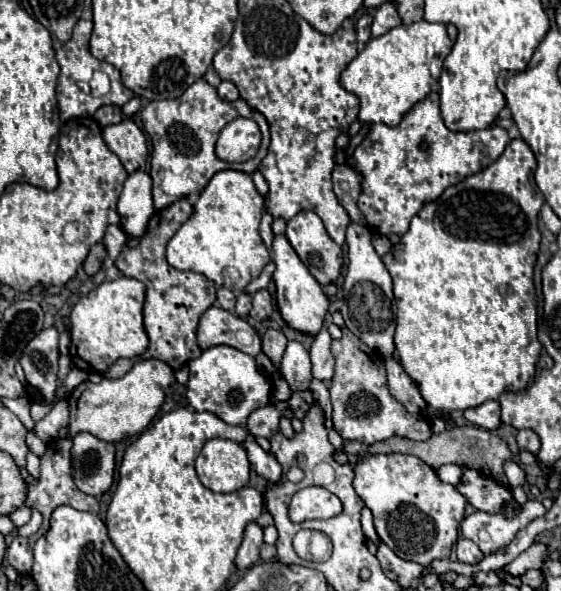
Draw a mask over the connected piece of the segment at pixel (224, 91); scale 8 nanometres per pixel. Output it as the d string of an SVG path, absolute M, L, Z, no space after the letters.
M222 81L218 87L218 97L224 101L236 101L238 99L238 89L230 81Z

